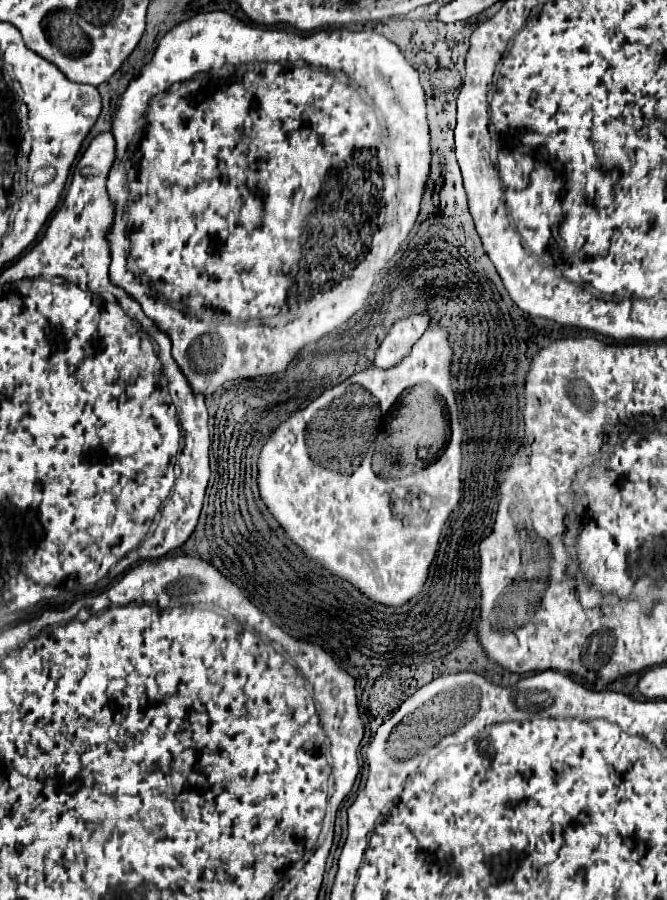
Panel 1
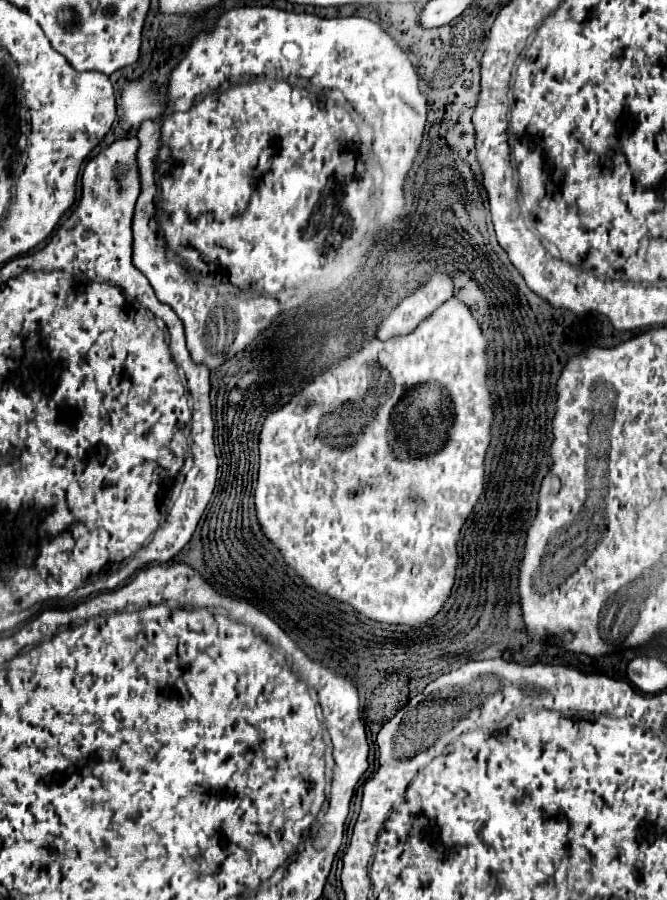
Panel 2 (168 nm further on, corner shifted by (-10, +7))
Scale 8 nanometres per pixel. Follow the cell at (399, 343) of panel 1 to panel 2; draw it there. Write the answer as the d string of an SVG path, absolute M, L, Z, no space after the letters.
M434 272L422 288L404 298L398 308L394 308L378 328L378 340L390 340L396 336L406 336L416 330L416 326L426 320L438 306L452 298L452 280L444 272Z

